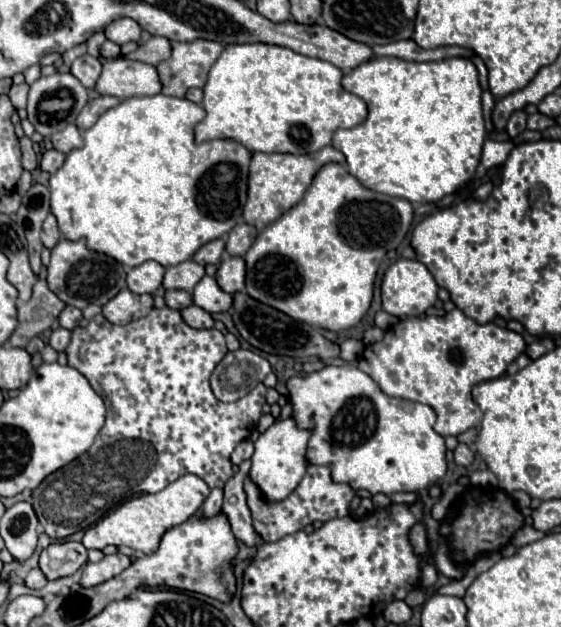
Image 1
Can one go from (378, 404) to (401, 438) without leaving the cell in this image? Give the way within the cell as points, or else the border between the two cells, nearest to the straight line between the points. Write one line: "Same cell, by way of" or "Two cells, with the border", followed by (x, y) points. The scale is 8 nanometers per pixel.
Same cell, by way of (383, 422)

